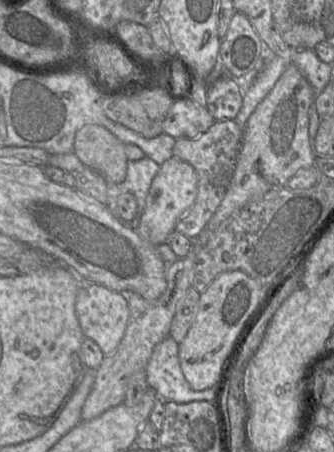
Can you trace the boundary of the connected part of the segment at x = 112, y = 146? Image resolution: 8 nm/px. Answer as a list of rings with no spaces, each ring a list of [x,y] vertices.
[[[87,124],[74,139],[74,154],[88,168],[101,173],[105,180],[121,183],[127,175],[125,144],[105,127]]]

